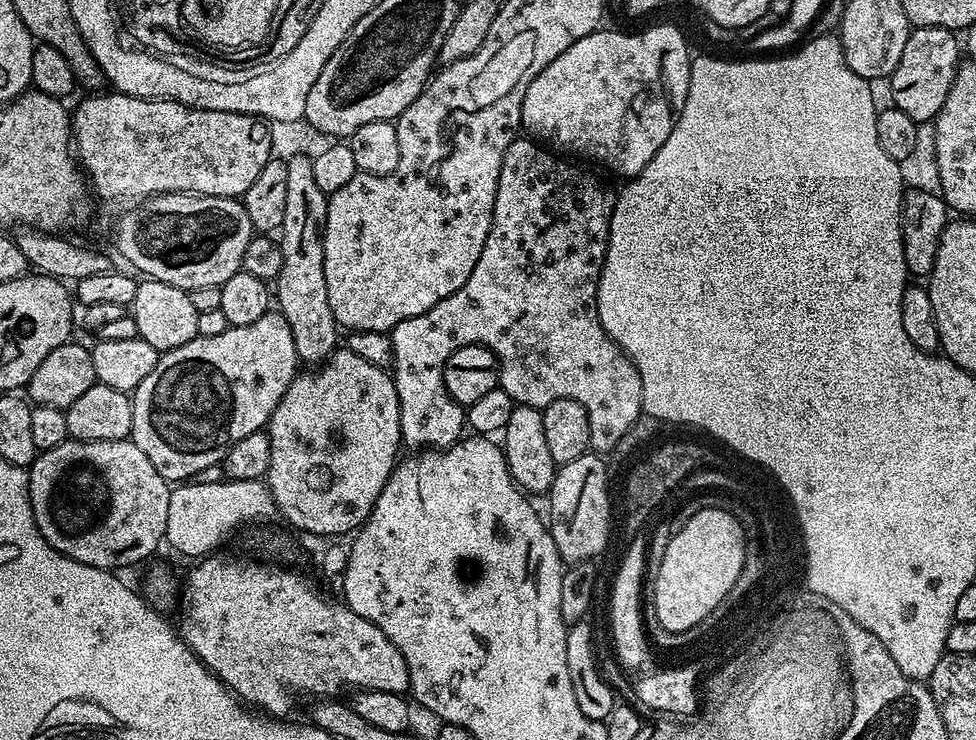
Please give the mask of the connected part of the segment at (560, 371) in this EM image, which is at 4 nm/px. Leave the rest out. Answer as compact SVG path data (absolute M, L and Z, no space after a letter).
M517 138L506 150L502 158L502 170L498 174L498 190L494 198L494 210L492 211L492 225L490 234L486 238L486 246L482 246L482 254L478 254L478 266L474 266L474 274L466 278L466 286L462 290L454 290L450 298L442 298L426 314L418 314L414 318L406 318L398 322L390 333L392 337L392 367L390 375L394 386L398 390L398 406L400 407L400 443L408 450L439 450L449 448L457 443L466 432L466 408L465 405L454 402L444 385L444 367L454 354L454 350L462 350L462 346L474 346L481 344L496 355L496 361L500 363L499 387L510 394L510 398L517 405L525 404L531 408L543 409L550 402L570 398L581 404L588 411L590 418L590 448L593 453L609 454L615 453L618 442L630 426L642 415L644 406L644 384L641 376L634 366L631 358L608 337L602 322L598 318L598 306L596 295L598 294L598 282L600 271L604 265L604 255L608 249L608 231L610 230L610 218L612 217L612 206L614 203L613 193L608 193L598 181L584 172L579 172L572 164L559 160L547 147L541 146L531 138Z

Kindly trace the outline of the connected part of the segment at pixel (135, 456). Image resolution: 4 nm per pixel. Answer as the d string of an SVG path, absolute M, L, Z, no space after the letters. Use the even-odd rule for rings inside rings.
M69 438L63 440L58 446L54 446L50 450L40 452L36 460L32 463L32 467L27 469L27 473L28 493L30 494L30 502L34 510L34 518L38 522L38 530L44 535L46 542L50 542L50 546L54 546L54 550L58 550L62 554L66 554L70 558L82 562L86 566L121 570L120 568L128 568L131 564L142 563L159 544L163 545L165 543L166 509L170 506L172 488L169 481L164 480L162 474L158 474L154 462L150 462L150 458L146 458L146 454L142 454L142 450L138 450L138 446L132 439L73 440Z

